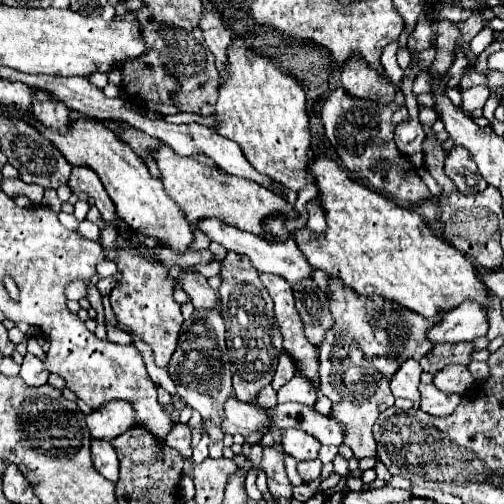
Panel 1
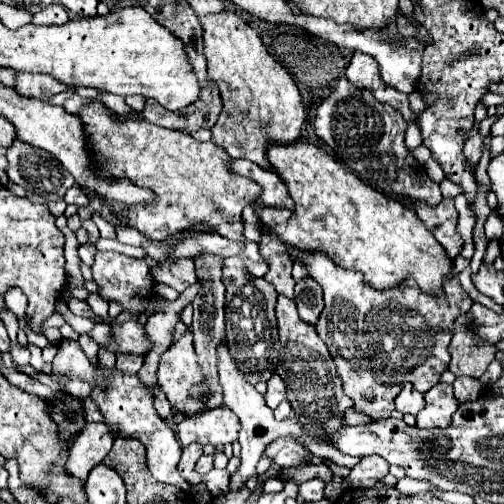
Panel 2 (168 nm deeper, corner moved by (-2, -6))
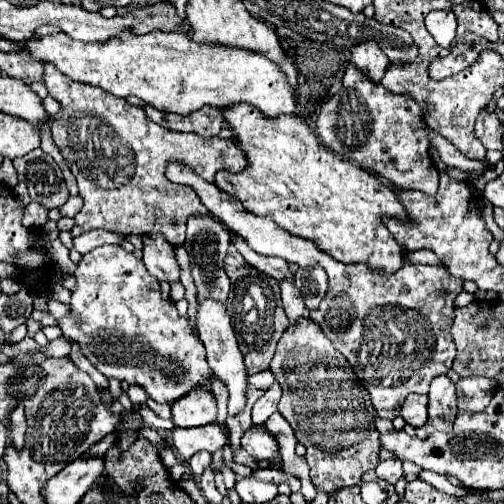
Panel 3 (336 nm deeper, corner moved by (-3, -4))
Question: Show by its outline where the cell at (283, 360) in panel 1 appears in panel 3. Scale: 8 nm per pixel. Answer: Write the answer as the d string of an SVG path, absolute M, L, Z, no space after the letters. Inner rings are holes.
M273 384L265 394L263 398L259 398L253 406L253 424L265 424L265 420L277 412L277 402L281 398L281 386L279 384Z

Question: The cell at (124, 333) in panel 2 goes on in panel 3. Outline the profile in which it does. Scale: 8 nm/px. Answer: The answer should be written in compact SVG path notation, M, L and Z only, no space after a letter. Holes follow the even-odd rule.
M119 244L99 246L89 254L83 254L77 264L75 288L71 292L71 314L59 320L63 336L79 346L83 356L107 378L117 378L129 386L141 386L147 398L163 404L173 404L175 400L187 396L195 388L209 388L213 382L213 372L205 358L205 348L193 332L187 316L179 316L173 302L163 300L159 280L153 278L145 264L137 260Z

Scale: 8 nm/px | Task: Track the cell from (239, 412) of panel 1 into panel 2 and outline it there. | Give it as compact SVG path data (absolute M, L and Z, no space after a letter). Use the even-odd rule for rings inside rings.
M226 406L200 412L176 426L176 436L182 446L188 446L192 442L224 446L238 440L238 432L238 416L234 416L234 412Z

